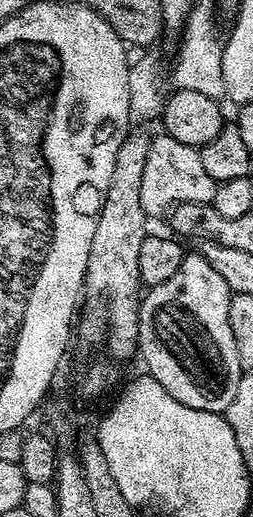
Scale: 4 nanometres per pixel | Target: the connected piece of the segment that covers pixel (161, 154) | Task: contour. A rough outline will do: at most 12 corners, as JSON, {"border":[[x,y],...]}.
{"border":[[151,138],[142,207],[211,203],[218,183],[199,148]]}

